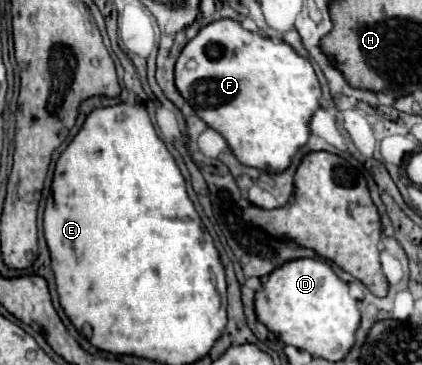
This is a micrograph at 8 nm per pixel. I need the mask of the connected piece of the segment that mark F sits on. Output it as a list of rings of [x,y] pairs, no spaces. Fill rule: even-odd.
[[[222,18],[204,26],[182,50],[174,68],[174,82],[184,100],[194,112],[216,132],[224,136],[238,162],[266,172],[284,172],[300,146],[308,142],[308,122],[320,108],[322,90],[314,68],[308,60],[298,56],[280,38],[266,38],[252,34],[240,22]]]

